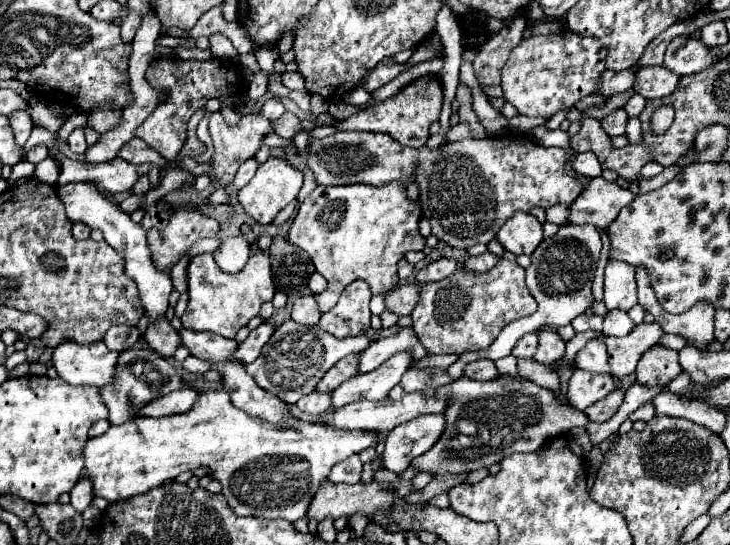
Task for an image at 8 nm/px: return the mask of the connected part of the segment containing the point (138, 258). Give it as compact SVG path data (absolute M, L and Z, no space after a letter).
M67 183L63 187L57 187L57 193L65 205L65 211L67 211L67 217L71 223L85 223L91 229L103 231L105 241L125 259L125 273L137 283L139 297L141 297L141 303L143 303L149 323L159 321L169 309L169 295L171 295L173 287L171 287L171 277L167 273L159 273L151 263L151 251L147 247L145 229L141 229L141 225L133 223L129 219L129 215L119 209L119 205L111 203L91 183Z

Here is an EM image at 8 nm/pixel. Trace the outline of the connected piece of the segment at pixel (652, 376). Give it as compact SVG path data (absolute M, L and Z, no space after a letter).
M655 345L651 349L647 349L635 369L635 377L637 383L641 385L667 385L671 379L675 379L681 373L679 367L679 359L677 359L677 351L663 347L663 345Z

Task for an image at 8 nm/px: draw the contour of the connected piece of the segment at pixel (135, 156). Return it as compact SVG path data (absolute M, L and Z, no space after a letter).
M133 137L129 143L125 143L119 149L119 157L125 159L125 161L129 161L129 163L133 163L133 165L139 165L139 163L155 163L155 165L161 167L161 163L165 161L145 141L139 141L139 137Z

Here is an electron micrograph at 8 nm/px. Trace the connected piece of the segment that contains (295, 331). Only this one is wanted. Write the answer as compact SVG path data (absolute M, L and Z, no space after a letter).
M285 321L277 331L271 335L267 345L263 347L261 355L247 365L247 373L255 379L255 383L273 393L275 397L297 403L303 395L313 393L315 385L323 379L323 375L343 357L367 349L371 341L363 335L357 337L331 337L331 333L319 329L319 325L299 325L295 321Z

